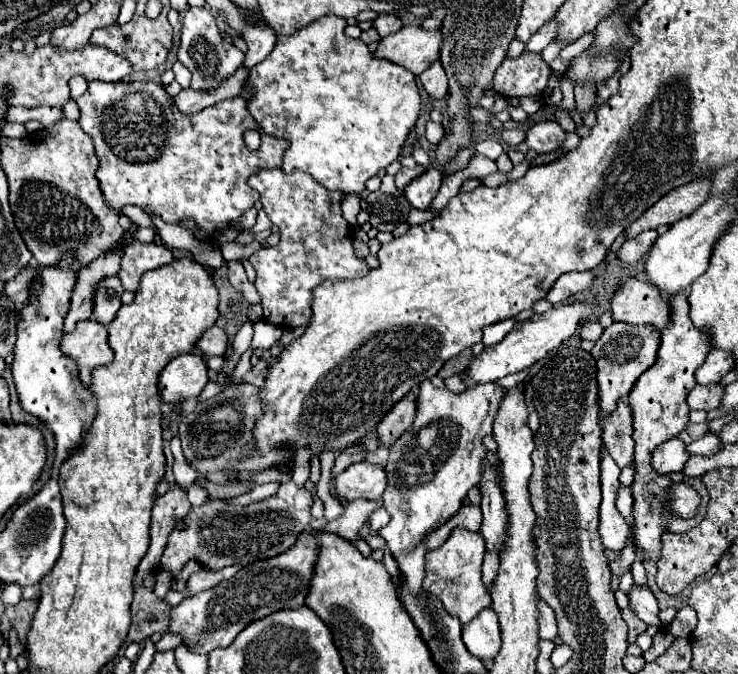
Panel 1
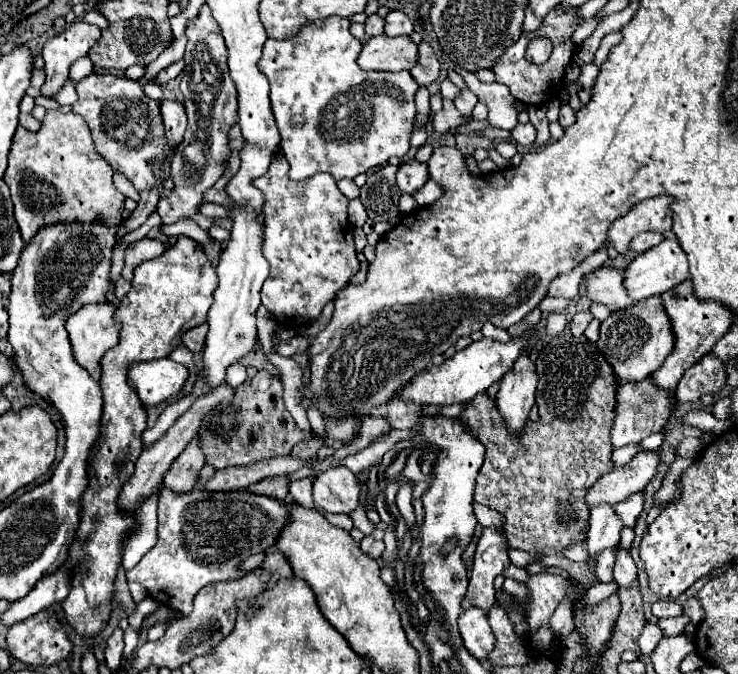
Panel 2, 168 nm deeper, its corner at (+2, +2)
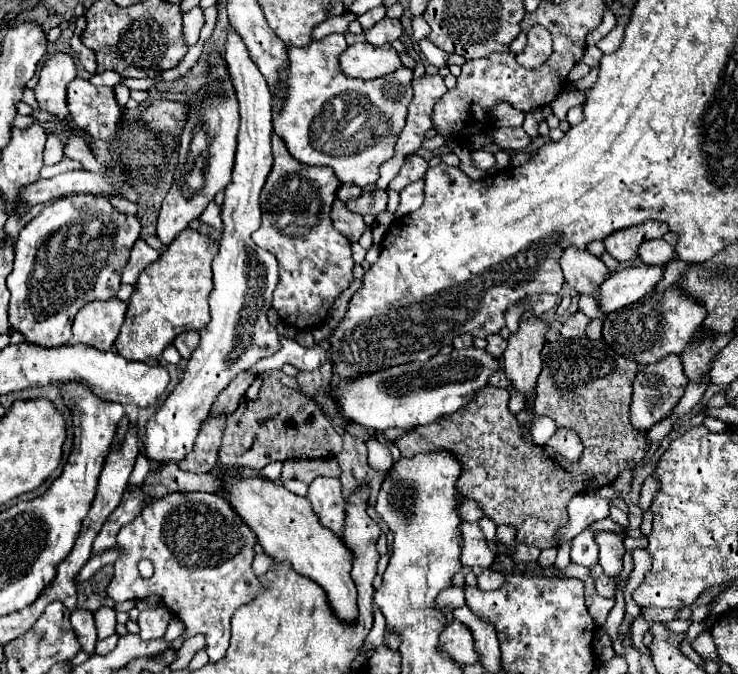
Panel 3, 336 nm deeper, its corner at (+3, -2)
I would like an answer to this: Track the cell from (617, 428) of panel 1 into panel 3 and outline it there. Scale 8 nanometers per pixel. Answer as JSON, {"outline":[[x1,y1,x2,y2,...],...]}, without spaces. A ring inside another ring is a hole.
{"outline":[[665,357,665,361,659,361,657,365,645,365,645,369,639,369,633,381,633,399,629,407,631,427,635,431,647,433,655,423,659,423,669,415,669,411,683,397,685,387,687,387,687,377,683,375,681,369,681,357]]}

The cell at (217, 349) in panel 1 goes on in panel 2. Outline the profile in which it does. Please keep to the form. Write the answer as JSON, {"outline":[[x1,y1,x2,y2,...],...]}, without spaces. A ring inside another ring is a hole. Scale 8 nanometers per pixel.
{"outline":[[200,325,188,333,182,335,182,343,192,351,192,353,200,353,202,347,204,347,204,339,206,339,206,333,208,333,208,325]]}

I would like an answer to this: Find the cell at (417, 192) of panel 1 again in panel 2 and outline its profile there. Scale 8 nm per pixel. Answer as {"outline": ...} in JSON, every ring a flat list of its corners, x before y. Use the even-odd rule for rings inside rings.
{"outline":[[410,159,408,163,400,165,396,171,396,185,404,193,414,193,428,181,428,167,424,163,418,163,416,159]]}

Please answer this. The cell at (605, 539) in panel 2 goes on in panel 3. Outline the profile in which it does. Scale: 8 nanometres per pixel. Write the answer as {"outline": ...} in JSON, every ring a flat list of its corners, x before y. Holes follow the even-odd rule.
{"outline":[[579,533,573,543,571,543,571,561,579,563,587,569,595,567,599,563,597,557,597,543,595,543,595,535,593,533]]}

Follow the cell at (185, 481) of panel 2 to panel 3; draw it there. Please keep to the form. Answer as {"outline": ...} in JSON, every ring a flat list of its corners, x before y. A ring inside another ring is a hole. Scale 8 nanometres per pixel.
{"outline":[[217,417,217,419,207,421,201,427,201,433,197,435,193,451,187,453,187,457,183,457,177,465,183,471,209,473,217,463,217,449,221,445,223,425,225,425,225,417]]}

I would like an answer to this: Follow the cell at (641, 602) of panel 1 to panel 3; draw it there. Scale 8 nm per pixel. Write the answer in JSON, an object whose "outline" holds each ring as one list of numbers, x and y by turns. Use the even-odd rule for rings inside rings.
{"outline":[[595,533,595,541,599,545,599,565,603,567,607,577,617,579,623,571,623,555,625,555,625,545,621,535]]}

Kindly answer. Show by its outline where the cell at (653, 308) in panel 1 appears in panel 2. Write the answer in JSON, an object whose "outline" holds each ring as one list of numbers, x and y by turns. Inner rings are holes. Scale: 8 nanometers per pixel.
{"outline":[[604,265,604,267,594,269,594,271,584,275,586,295,592,301,608,305,612,311,624,309,624,307,632,305,634,301,628,297,622,281,624,281,624,271,622,269]]}

